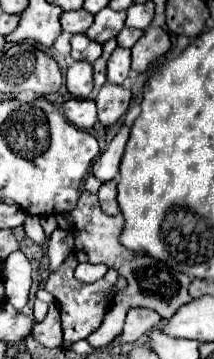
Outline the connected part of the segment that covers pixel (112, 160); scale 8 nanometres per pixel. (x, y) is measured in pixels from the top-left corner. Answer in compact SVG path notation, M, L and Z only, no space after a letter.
M123 126L117 132L117 136L111 140L111 144L105 148L105 152L95 160L95 164L93 164L93 176L101 184L105 184L107 180L113 180L117 176L119 162L121 162L121 156L123 156L127 138L129 138L129 128Z

